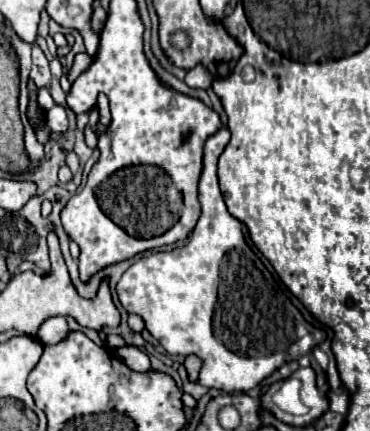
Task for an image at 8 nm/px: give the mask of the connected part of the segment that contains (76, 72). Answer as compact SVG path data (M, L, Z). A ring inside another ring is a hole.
M86 52L76 54L76 56L74 56L74 64L72 64L70 72L68 72L68 80L72 82L74 78L78 78L78 76L80 76L88 66L90 66L90 62L92 62L92 58L90 58Z

